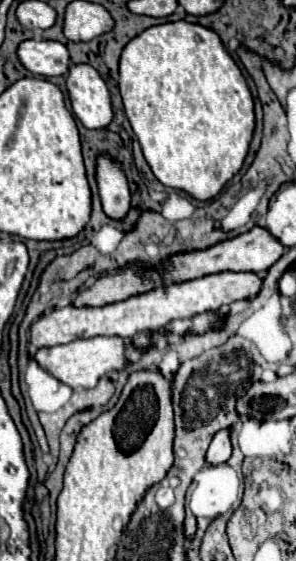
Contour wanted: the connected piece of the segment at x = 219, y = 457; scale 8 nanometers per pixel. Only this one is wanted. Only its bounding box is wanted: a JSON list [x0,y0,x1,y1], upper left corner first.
[207,429,231,465]

